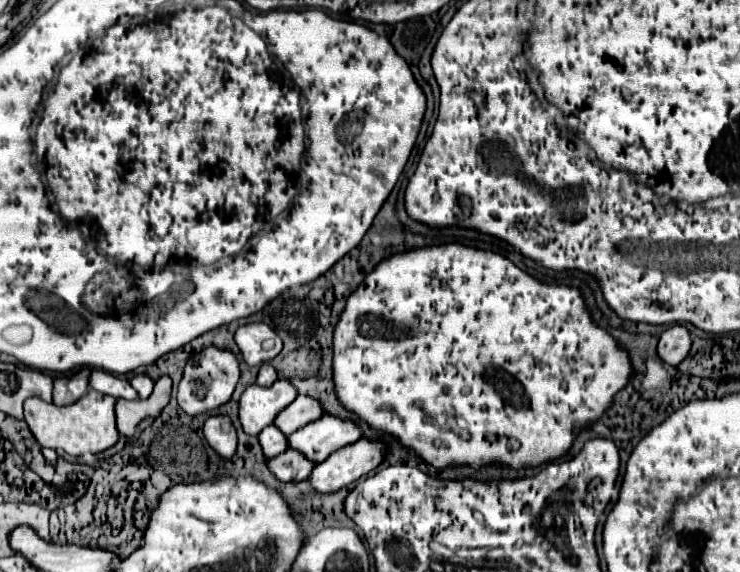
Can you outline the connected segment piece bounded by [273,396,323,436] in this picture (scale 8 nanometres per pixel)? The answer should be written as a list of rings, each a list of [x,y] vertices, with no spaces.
[[[297,396],[287,408],[283,408],[279,412],[279,416],[275,418],[275,426],[285,434],[293,434],[295,430],[299,430],[301,426],[321,418],[323,412],[321,412],[321,406],[317,404],[317,400],[309,398],[309,396]]]

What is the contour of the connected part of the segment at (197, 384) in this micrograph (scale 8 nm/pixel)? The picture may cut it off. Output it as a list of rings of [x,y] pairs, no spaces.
[[[209,346],[199,354],[195,354],[185,366],[183,380],[179,382],[179,392],[177,392],[179,408],[189,416],[197,416],[207,410],[217,410],[225,402],[229,402],[237,380],[239,380],[239,364],[235,360],[235,354],[231,354],[229,350],[219,350],[215,346]]]

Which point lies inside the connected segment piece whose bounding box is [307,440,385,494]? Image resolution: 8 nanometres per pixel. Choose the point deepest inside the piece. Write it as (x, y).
(347, 465)

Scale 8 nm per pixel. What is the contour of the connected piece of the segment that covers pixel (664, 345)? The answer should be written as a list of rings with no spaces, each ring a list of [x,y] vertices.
[[[675,324],[671,328],[667,328],[661,338],[659,338],[659,346],[657,346],[657,352],[659,356],[671,364],[671,366],[677,366],[679,362],[683,362],[691,350],[691,334],[685,326],[681,324]]]

